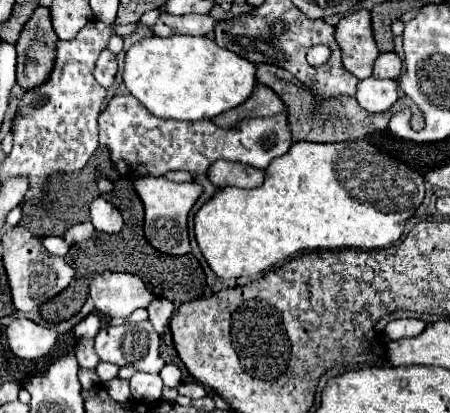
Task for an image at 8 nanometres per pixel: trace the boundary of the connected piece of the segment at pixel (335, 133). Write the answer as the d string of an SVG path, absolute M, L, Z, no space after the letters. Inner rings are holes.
M258 64L256 66L256 78L260 84L272 88L282 102L288 108L288 126L292 132L292 142L300 142L300 140L308 140L308 142L342 142L342 140L356 140L356 138L364 138L366 134L374 134L374 132L382 132L388 128L390 118L402 110L404 106L410 108L412 102L408 102L404 96L398 104L394 104L388 112L380 112L380 114L370 114L364 108L360 108L360 104L356 102L354 96L340 96L338 100L316 100L312 90L308 86L304 86L300 80L296 80L288 70L282 70L280 66L272 66L272 64Z

